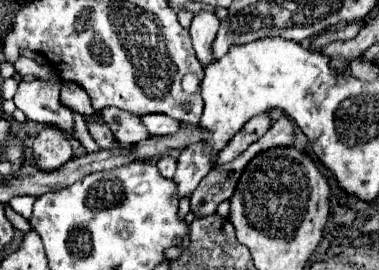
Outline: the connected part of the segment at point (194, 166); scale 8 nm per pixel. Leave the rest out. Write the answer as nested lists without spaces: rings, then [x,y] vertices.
[[[190,144],[186,150],[182,150],[176,174],[172,176],[178,186],[176,198],[188,198],[196,190],[198,182],[210,172],[210,168],[208,148],[204,148],[204,144]]]

